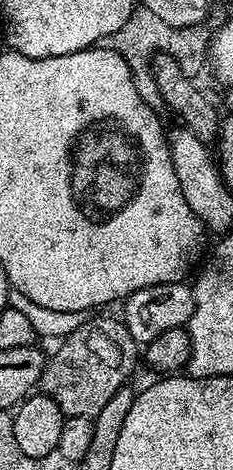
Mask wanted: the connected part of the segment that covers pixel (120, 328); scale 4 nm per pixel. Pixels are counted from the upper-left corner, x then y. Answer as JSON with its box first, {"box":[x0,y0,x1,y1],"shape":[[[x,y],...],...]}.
{"box":[40,316,140,418],"shape":[[[91,316],[59,345],[62,346],[54,354],[49,354],[40,389],[54,400],[65,418],[94,418],[108,404],[108,399],[131,380],[134,368],[140,365],[140,346],[117,316]]]}

